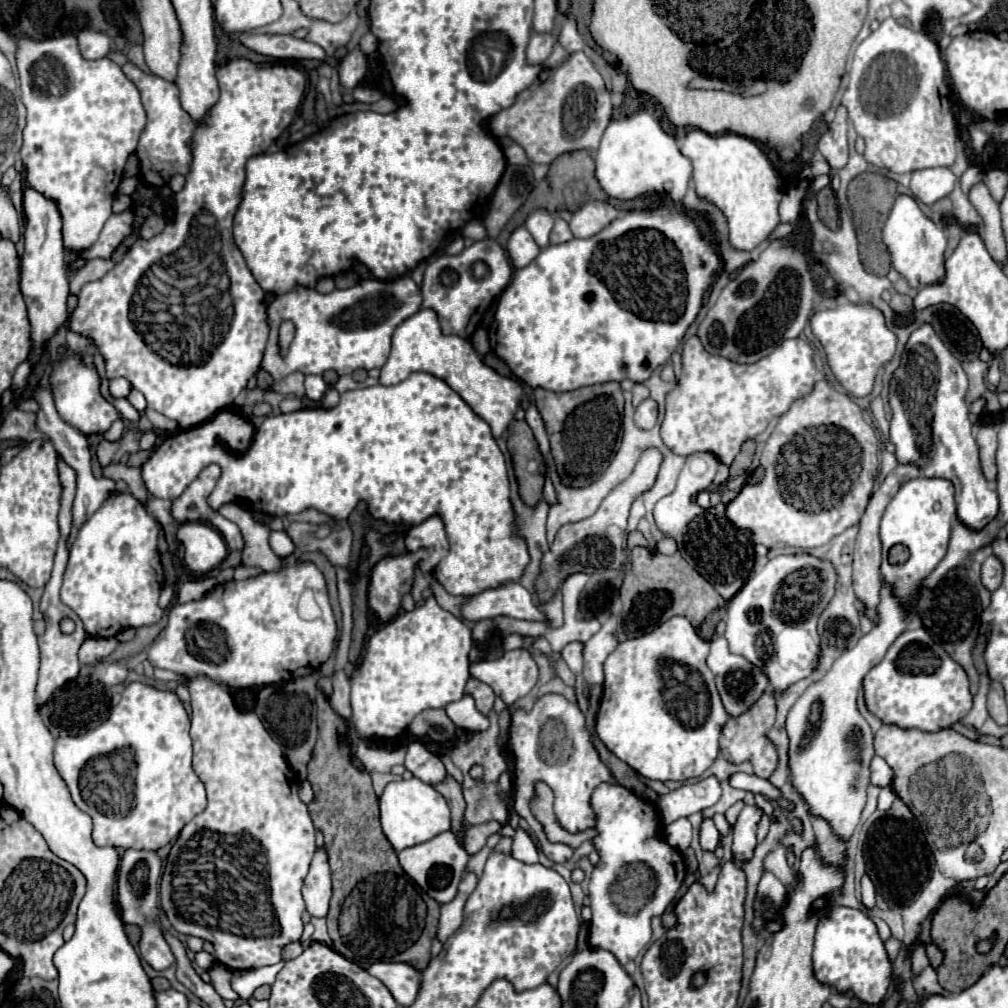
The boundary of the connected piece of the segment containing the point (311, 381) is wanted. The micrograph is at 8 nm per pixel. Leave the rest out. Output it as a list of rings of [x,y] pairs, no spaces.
[[[305,376],[305,396],[309,400],[321,400],[325,396],[325,392],[329,390],[329,386],[325,384],[325,380],[321,376]]]

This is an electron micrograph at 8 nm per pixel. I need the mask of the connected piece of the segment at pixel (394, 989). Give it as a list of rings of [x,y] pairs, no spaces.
[[[377,962],[367,970],[379,978],[399,1006],[411,1006],[419,992],[419,972],[409,964],[401,962]]]

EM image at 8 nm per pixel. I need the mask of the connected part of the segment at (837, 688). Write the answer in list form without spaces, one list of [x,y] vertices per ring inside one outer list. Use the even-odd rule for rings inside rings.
[[[887,582],[881,584],[879,596],[879,622],[869,634],[863,634],[851,650],[837,658],[821,680],[813,682],[805,690],[787,716],[789,766],[793,784],[799,794],[805,796],[807,804],[811,806],[811,814],[829,820],[833,830],[845,840],[859,824],[859,816],[867,800],[865,790],[869,786],[869,764],[873,752],[871,728],[857,708],[857,694],[863,686],[865,674],[883,660],[887,648],[901,632],[905,632],[907,624],[919,612],[917,606],[899,606],[899,598],[891,594],[891,586],[887,586]],[[907,610],[911,610],[911,614],[907,614]]]

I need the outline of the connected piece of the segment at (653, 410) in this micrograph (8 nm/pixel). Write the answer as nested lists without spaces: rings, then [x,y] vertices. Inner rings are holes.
[[[647,398],[643,400],[637,410],[635,410],[635,424],[643,430],[651,430],[657,422],[657,416],[659,416],[659,410],[657,410],[657,402]]]

